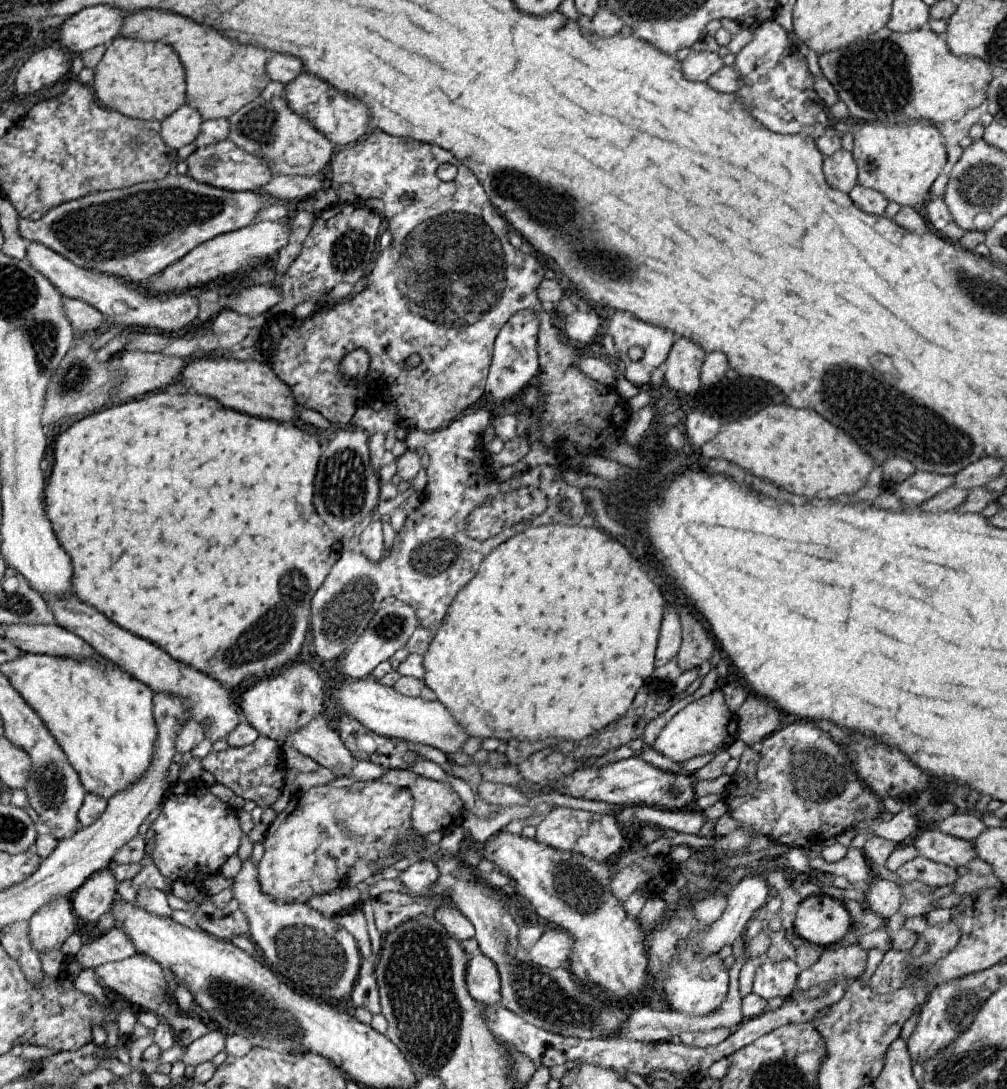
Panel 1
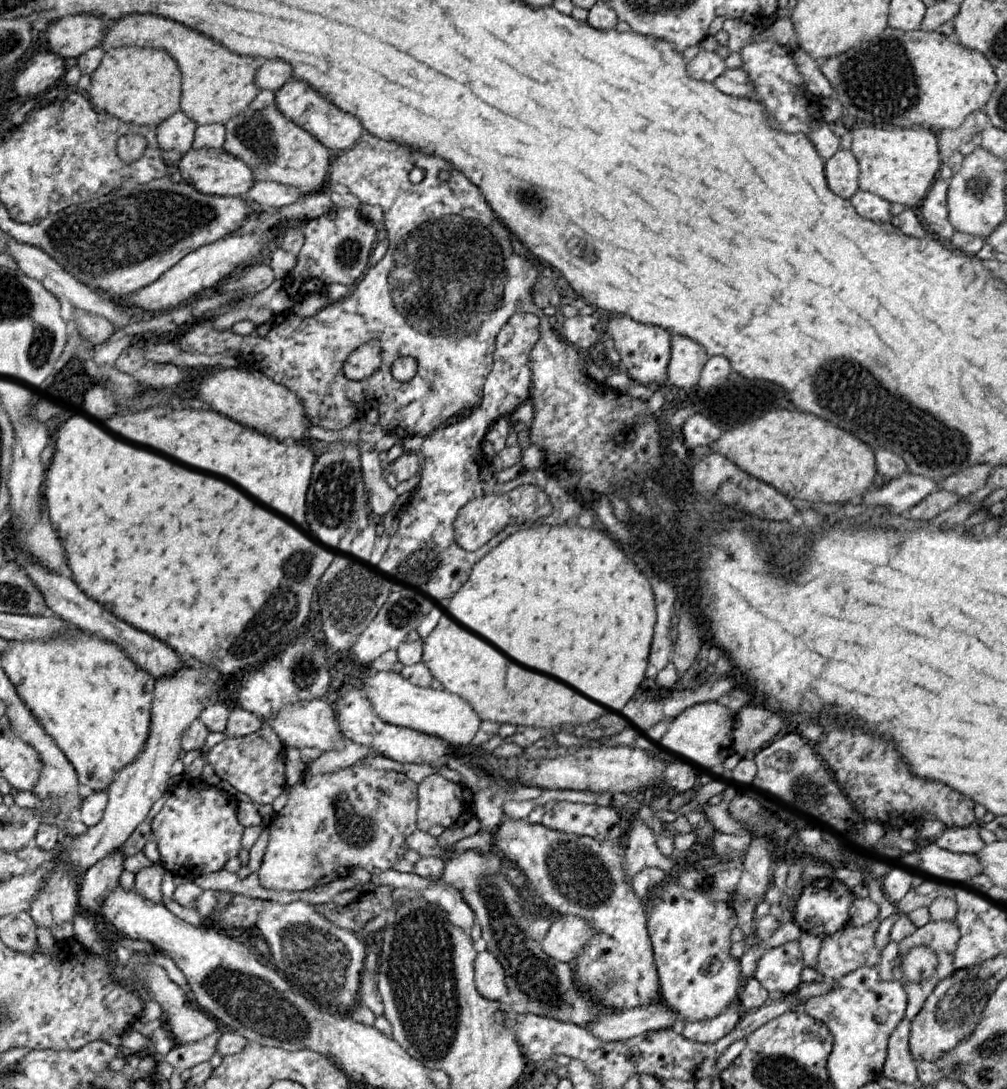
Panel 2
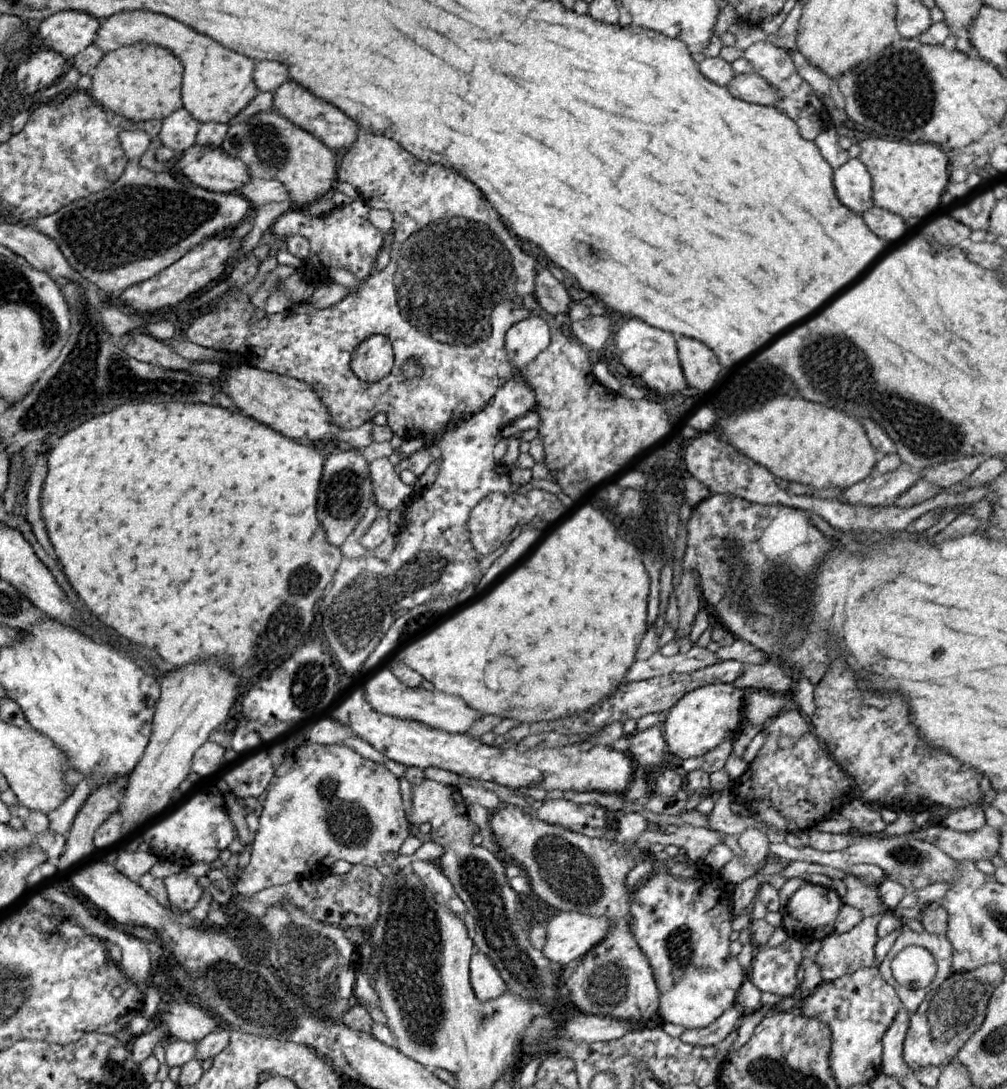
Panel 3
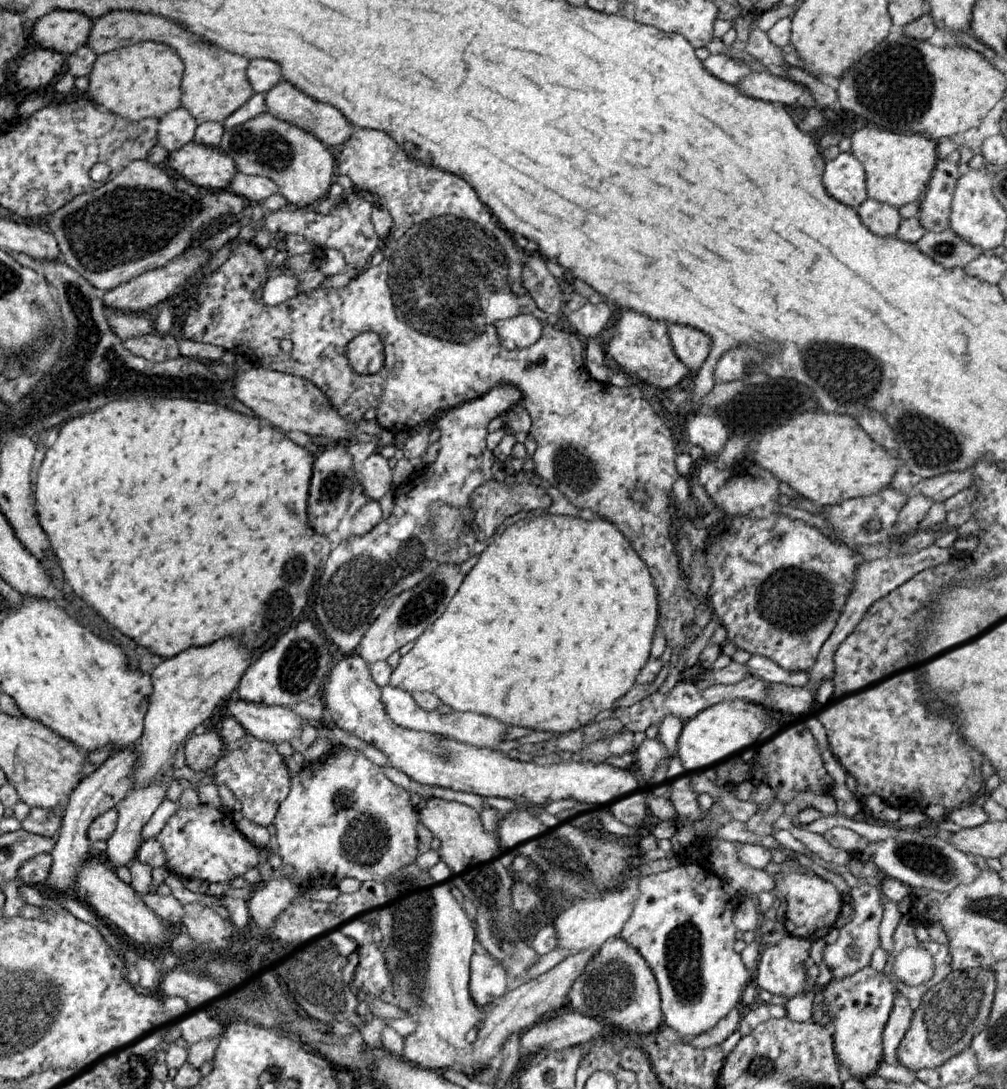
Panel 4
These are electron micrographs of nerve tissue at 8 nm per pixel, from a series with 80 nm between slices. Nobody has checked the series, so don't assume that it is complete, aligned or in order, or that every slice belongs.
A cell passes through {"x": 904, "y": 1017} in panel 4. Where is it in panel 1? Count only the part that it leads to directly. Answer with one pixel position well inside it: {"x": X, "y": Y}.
{"x": 897, "y": 1081}

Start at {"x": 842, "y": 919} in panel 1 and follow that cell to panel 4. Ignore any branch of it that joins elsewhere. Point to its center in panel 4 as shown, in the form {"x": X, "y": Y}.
{"x": 813, "y": 905}

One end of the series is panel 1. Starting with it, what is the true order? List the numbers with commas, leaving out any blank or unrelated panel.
1, 2, 3, 4

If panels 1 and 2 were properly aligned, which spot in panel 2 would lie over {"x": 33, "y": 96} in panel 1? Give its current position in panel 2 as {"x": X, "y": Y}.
{"x": 31, "y": 100}

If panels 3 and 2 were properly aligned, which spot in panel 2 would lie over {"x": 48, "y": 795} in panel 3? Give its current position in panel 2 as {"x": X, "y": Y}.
{"x": 41, "y": 780}

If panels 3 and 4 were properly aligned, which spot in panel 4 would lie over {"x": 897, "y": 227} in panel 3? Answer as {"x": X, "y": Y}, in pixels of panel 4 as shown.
{"x": 887, "y": 215}

